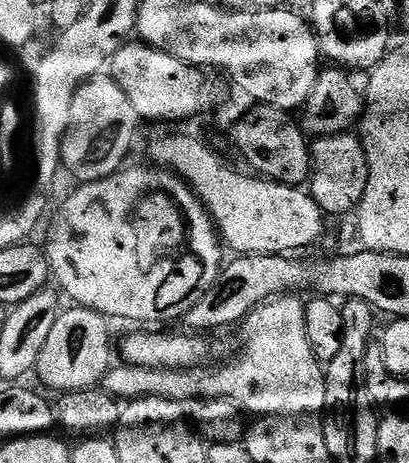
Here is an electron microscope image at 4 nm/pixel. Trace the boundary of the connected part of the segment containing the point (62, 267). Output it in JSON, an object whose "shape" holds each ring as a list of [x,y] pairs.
{"shape":[[[157,165],[130,166],[123,166],[113,175],[103,179],[83,182],[63,201],[62,208],[59,209],[58,216],[55,217],[54,224],[50,227],[50,240],[44,243],[46,259],[50,263],[50,273],[53,282],[55,284],[58,282],[74,298],[73,302],[77,306],[99,311],[100,314],[111,320],[131,319],[132,322],[138,323],[134,325],[154,325],[150,323],[170,323],[173,319],[181,320],[190,312],[192,305],[196,305],[196,301],[200,301],[200,297],[204,297],[207,289],[218,280],[218,272],[224,266],[224,258],[222,259],[224,244],[219,236],[218,228],[214,225],[214,220],[210,217],[210,212],[198,200],[198,194],[181,175],[175,175],[173,172],[167,171],[167,168]]]}

